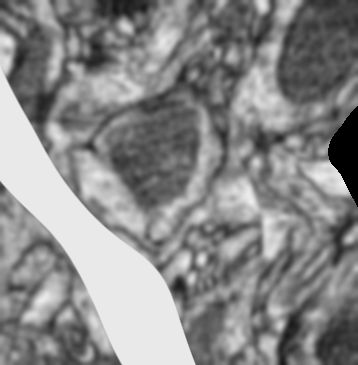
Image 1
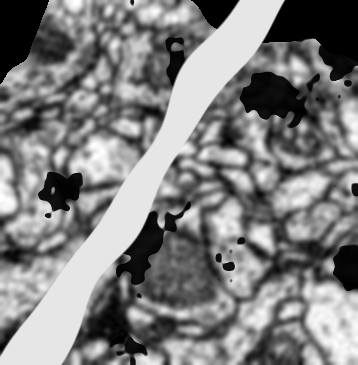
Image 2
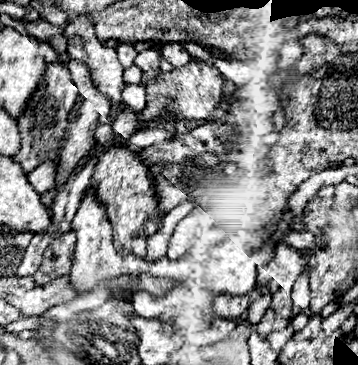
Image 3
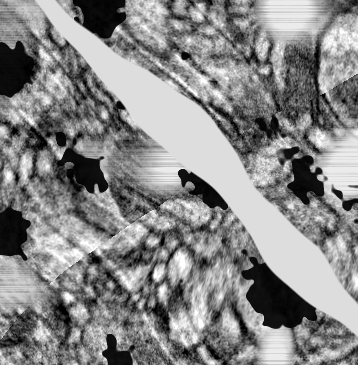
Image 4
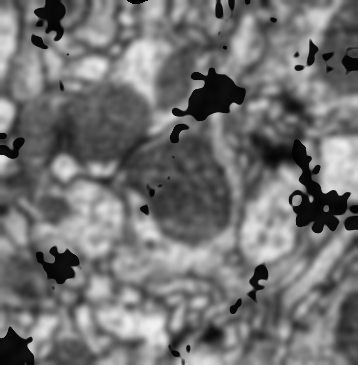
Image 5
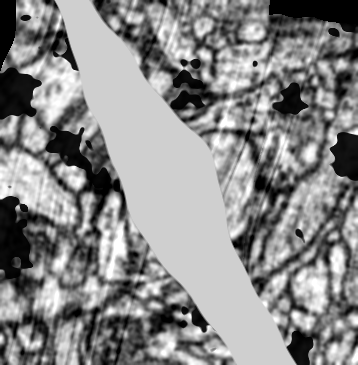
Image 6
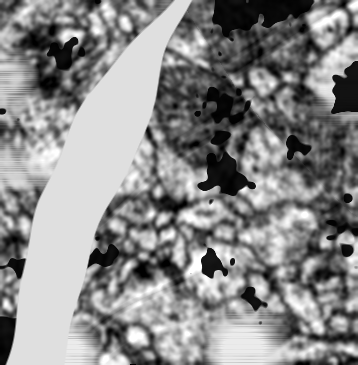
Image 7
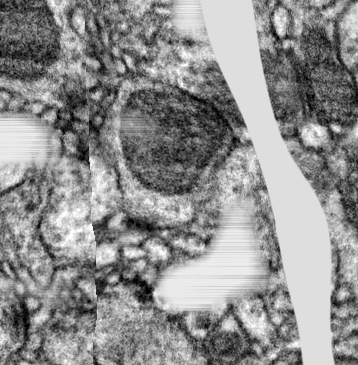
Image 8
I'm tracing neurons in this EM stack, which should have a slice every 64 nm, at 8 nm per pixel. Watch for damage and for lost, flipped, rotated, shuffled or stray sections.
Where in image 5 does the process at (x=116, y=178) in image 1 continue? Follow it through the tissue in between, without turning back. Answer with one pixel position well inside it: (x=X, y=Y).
(x=86, y=213)

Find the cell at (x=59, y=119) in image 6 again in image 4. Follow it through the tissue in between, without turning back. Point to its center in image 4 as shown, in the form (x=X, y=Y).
(x=353, y=51)

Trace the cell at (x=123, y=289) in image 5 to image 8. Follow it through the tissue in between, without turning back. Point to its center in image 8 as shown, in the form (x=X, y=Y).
(x=190, y=244)

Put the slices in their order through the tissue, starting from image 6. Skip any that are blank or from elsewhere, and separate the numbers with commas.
6, 3, 2, 1, 4, 8, 7, 5

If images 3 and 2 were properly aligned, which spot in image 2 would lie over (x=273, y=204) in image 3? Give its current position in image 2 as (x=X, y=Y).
(x=77, y=233)

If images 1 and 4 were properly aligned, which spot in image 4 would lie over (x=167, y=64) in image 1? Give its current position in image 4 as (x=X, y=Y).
(x=158, y=61)

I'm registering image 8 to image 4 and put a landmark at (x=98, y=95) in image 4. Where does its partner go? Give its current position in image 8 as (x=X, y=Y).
(x=114, y=52)

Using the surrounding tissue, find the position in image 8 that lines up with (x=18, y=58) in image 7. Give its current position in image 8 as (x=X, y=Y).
(x=55, y=111)

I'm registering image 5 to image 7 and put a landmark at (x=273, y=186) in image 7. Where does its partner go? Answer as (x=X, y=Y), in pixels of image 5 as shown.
(x=88, y=234)

